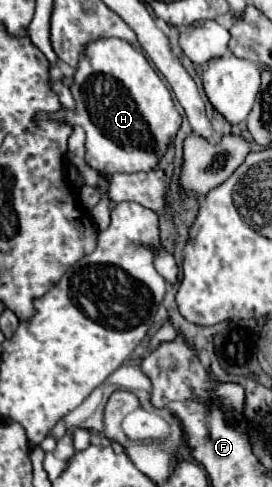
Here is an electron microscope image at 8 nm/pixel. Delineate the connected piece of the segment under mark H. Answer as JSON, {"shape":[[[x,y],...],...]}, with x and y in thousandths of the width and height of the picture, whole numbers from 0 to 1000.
{"shape":[[[430,76],[335,84],[290,117],[254,183],[276,224],[232,220],[210,232],[136,232],[136,244],[305,261],[313,331],[379,359],[577,347],[585,326],[665,257],[665,236],[607,166],[555,138],[526,105]]]}

